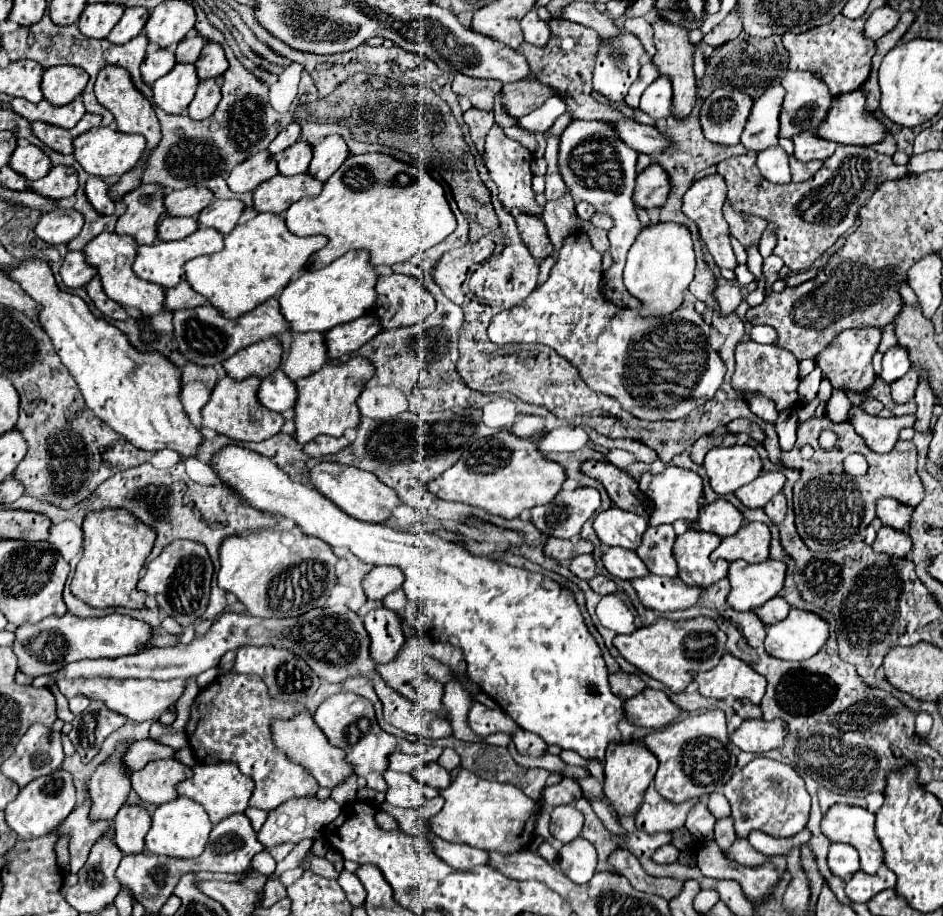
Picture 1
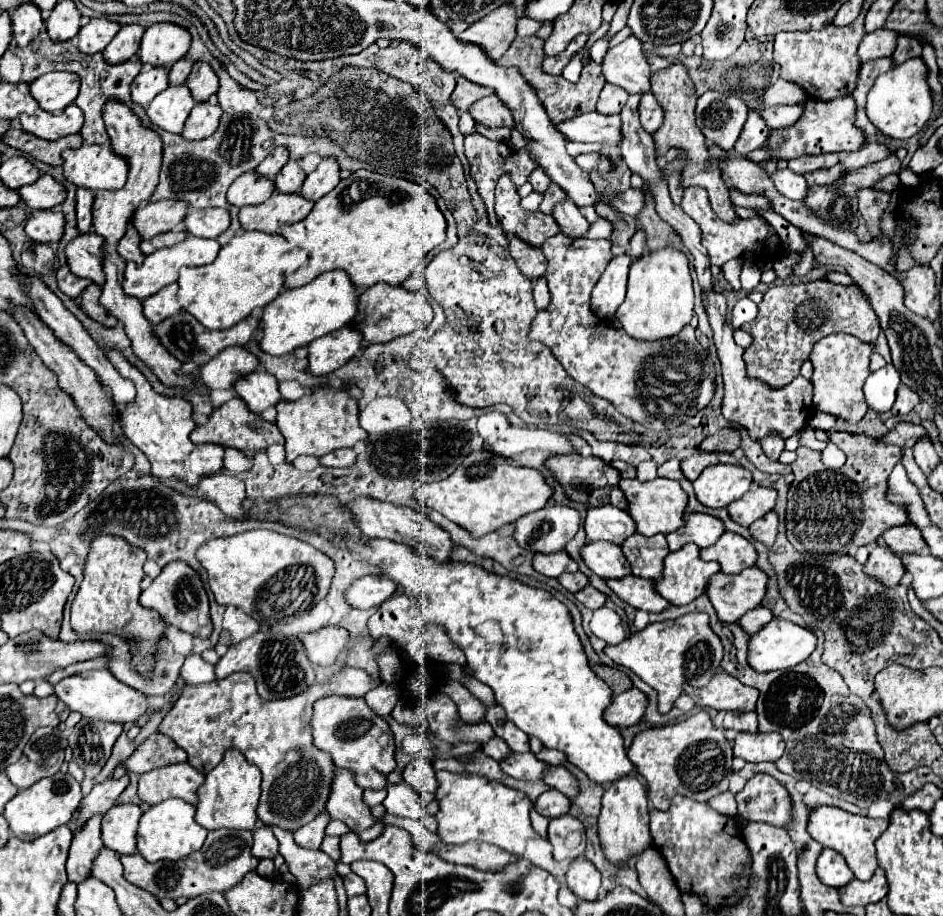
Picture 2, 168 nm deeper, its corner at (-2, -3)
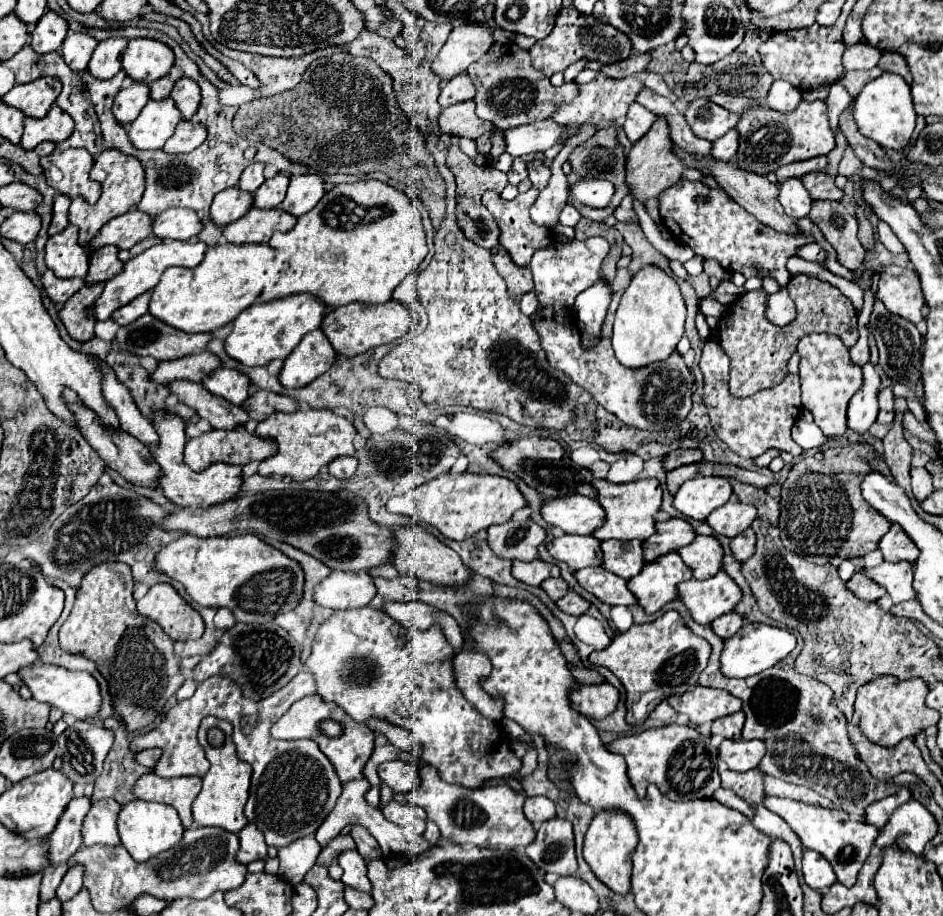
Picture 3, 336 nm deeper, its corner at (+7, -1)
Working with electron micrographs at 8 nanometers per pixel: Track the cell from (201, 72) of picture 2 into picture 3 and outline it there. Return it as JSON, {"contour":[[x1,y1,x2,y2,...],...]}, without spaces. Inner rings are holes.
{"contour":[[181,78,175,82,171,98,175,102,175,108,181,112,181,118,191,120,199,108,199,86,189,78]]}

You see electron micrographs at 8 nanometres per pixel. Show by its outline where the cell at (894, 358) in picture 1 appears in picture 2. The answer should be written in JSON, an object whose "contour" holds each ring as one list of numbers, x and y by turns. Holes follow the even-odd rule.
{"contour":[[886,364,884,368,872,372,864,384,864,394,870,410,878,414,890,410,896,400,898,386,900,386,900,372,894,368,894,364]]}

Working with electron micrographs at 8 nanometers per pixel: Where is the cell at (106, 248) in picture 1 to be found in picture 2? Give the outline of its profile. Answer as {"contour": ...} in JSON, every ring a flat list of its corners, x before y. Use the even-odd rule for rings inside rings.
{"contour":[[96,232,82,234,74,238,66,246,66,258,70,270,80,276,88,278,94,284,104,284,104,238]]}

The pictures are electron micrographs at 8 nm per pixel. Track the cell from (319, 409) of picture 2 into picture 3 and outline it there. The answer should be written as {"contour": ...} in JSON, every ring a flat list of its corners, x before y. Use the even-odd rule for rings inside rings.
{"contour":[[303,408,295,414,273,414,265,422,259,422,255,434,261,438,275,438,277,454,259,464,257,474,263,476,287,476,295,482,305,482,315,478,323,466,333,462,339,456,353,456,355,446,353,438,357,436,355,426,347,418,335,416,331,410]]}

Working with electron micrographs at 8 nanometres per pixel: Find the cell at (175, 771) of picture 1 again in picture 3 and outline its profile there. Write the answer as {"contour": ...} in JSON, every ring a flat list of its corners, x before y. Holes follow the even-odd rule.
{"contour":[[153,772,145,774,137,780,133,792,139,800,147,802,163,802,173,806,179,812,179,818,185,828,193,824,191,804,195,794,201,790,201,778,187,776,187,778,159,778]]}

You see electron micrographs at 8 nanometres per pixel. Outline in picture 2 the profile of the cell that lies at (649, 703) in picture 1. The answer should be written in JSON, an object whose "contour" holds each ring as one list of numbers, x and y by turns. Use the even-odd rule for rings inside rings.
{"contour":[[632,688,612,698,612,704,604,714,604,718,608,720,608,724,616,728,630,728,640,724,646,708,648,708,648,696,638,688]]}

